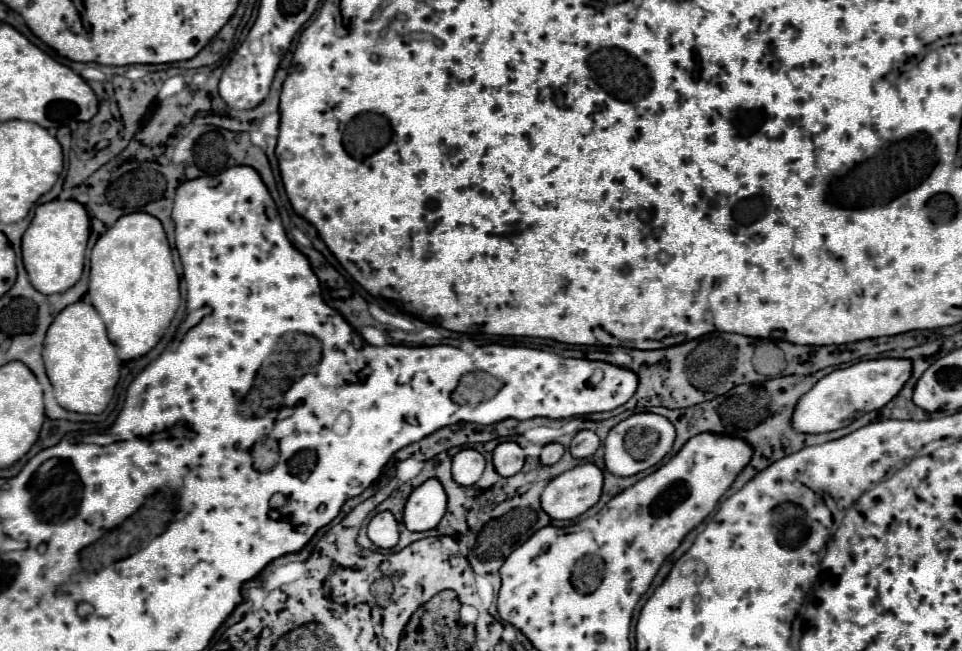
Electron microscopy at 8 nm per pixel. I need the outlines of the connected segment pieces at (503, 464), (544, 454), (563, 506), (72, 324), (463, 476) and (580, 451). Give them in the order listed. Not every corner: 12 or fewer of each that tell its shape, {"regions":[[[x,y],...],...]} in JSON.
{"regions":[[[503,441],[493,451],[493,465],[503,477],[519,473],[525,461],[521,445]],[[549,443],[541,451],[541,463],[553,465],[563,455],[563,445]],[[581,463],[545,487],[541,507],[575,519],[599,501],[601,469]],[[82,300],[63,309],[43,361],[63,409],[101,413],[121,361]],[[461,449],[453,457],[453,479],[475,485],[485,459],[475,449]],[[585,429],[573,437],[571,455],[585,459],[599,447],[599,437]]]}

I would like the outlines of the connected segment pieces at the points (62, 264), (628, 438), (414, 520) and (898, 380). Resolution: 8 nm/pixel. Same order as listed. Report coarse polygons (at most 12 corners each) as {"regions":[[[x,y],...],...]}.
{"regions":[[[73,199],[37,205],[23,265],[39,293],[73,287],[89,215]],[[635,413],[605,439],[605,467],[629,477],[657,465],[675,427]],[[431,477],[403,509],[409,531],[435,529],[447,511],[443,485]],[[911,359],[835,369],[793,413],[801,433],[851,425],[909,381]]]}

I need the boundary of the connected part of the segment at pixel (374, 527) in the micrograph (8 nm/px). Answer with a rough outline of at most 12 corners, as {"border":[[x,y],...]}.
{"border":[[389,511],[377,513],[369,525],[369,539],[391,549],[399,541],[397,521]]}

